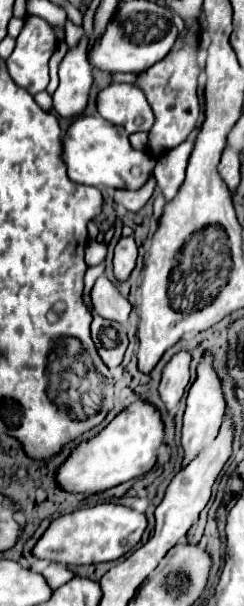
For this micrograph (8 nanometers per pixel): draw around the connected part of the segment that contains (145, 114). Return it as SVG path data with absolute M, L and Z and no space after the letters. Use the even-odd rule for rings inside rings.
M112 83L100 91L98 113L112 125L124 127L128 133L150 131L156 119L144 91L132 83Z

